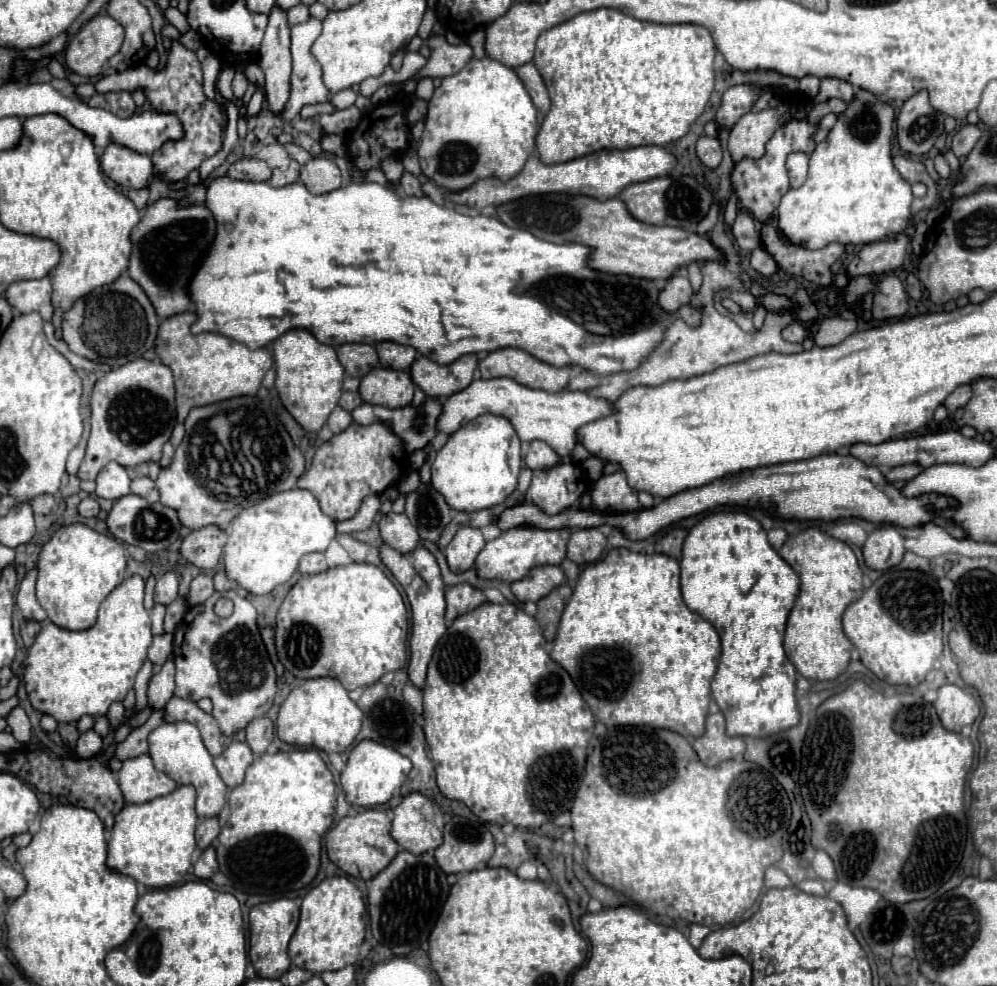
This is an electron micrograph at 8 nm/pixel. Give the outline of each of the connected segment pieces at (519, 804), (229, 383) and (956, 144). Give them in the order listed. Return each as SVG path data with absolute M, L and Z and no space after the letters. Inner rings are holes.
M505 602L505 604L481 604L479 608L459 616L457 620L453 620L451 624L451 632L447 630L443 634L443 638L439 640L433 658L429 662L429 672L427 672L427 682L423 688L423 730L425 730L425 738L429 744L429 752L431 752L431 760L437 772L437 786L441 790L443 796L451 798L451 800L459 800L465 806L469 806L469 810L479 816L485 822L495 822L499 826L511 822L515 826L521 828L539 828L547 822L553 822L559 814L569 812L573 798L577 794L581 776L583 776L583 766L585 766L585 750L589 746L589 740L593 736L593 714L589 710L589 706L583 706L583 698L577 690L577 686L573 684L571 676L559 668L557 662L553 662L549 658L549 654L545 652L545 638L541 632L541 626L537 624L537 620L529 614L525 614L519 606Z
M183 312L163 320L157 338L165 342L159 344L159 360L171 368L177 388L177 422L183 422L191 408L207 406L213 402L229 400L233 396L255 396L265 372L271 368L273 358L265 348L249 350L245 344L229 340L227 336L205 332L191 334L189 326L195 322L193 312Z
M967 124L967 126L959 128L959 130L955 132L955 136L953 136L953 142L951 142L953 154L955 154L957 158L967 156L967 154L971 152L973 144L979 140L979 136L981 136L981 132L979 132L979 128L973 126L973 124Z

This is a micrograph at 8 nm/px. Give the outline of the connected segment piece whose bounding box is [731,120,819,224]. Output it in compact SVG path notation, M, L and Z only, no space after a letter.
M789 120L783 126L779 126L775 130L775 134L771 136L771 140L767 142L767 152L763 158L759 160L751 160L745 158L741 162L735 164L733 172L731 172L731 188L735 192L735 196L739 198L741 206L757 220L757 222L767 222L771 220L771 216L777 212L777 206L783 198L783 194L789 190L789 176L787 176L787 168L785 168L785 160L791 152L805 152L811 154L817 146L817 142L813 140L815 132L819 130L817 124L811 124L809 120Z

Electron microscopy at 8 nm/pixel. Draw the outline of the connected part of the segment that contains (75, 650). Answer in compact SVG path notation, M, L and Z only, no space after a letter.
M141 576L127 578L101 602L99 618L97 618L95 626L91 626L89 630L69 632L69 630L55 626L53 622L49 622L41 628L33 646L27 650L27 658L23 660L25 690L27 690L29 700L37 712L53 716L59 724L77 722L85 714L89 714L93 718L105 716L111 702L123 700L127 696L129 688L133 688L135 676L137 676L143 660L147 658L147 648L153 640L151 618L149 618L149 612L143 608L143 590L145 590L145 582Z

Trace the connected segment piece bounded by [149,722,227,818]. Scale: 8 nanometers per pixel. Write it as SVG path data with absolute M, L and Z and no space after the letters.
M177 722L177 724L161 724L149 734L149 756L157 770L171 776L177 784L191 784L197 790L197 816L199 818L213 818L219 816L225 800L227 800L227 786L223 784L221 776L213 766L213 756L207 752L199 730L195 724Z

